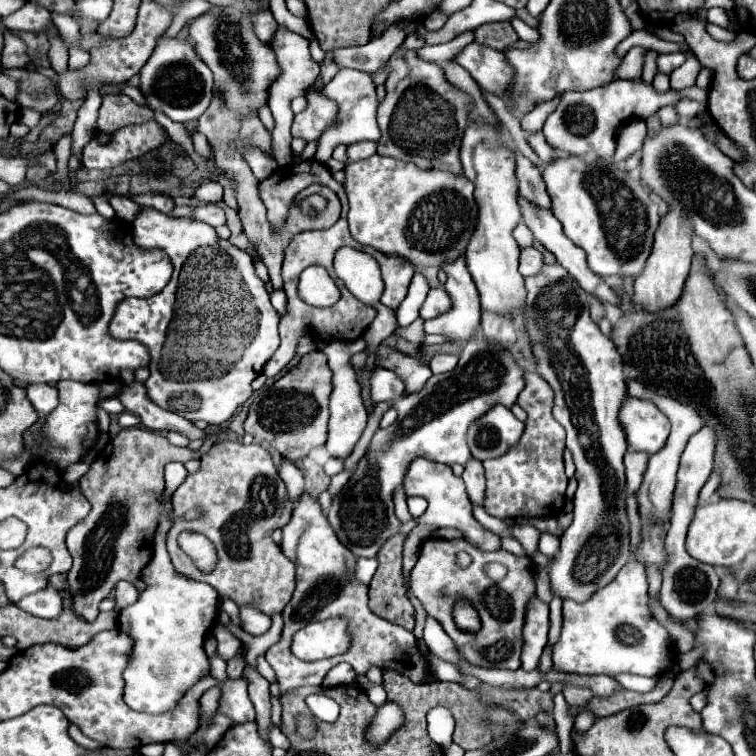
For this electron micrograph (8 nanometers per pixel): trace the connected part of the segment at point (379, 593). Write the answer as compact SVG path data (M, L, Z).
M396 534L388 538L388 542L380 548L378 552L378 570L370 582L370 610L378 614L384 620L390 620L398 626L404 626L406 630L414 630L414 606L408 600L406 594L406 580L402 576L402 544L404 544L404 534Z

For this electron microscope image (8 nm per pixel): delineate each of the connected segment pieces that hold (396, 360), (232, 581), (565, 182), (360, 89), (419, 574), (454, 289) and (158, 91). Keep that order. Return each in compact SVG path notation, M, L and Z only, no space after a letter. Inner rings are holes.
M380 344L376 348L376 356L380 366L400 374L402 382L406 382L406 392L414 394L420 392L424 388L424 382L428 382L428 378L432 376L432 370L428 366L424 366L420 360L406 356L402 352L398 352L396 348L390 348L386 344Z
M226 440L226 442L214 444L210 448L210 452L202 456L200 462L202 462L202 468L198 472L194 472L194 474L188 474L186 480L178 486L178 490L172 496L172 506L174 506L174 518L176 520L174 520L174 526L172 526L170 534L168 534L168 552L170 552L174 568L180 574L188 576L188 578L194 578L194 580L200 580L200 582L206 582L206 584L214 586L220 596L226 596L226 598L234 600L238 606L256 604L266 614L282 612L284 606L288 604L288 600L292 598L294 588L296 588L296 568L294 568L292 560L282 556L280 546L270 538L270 534L272 534L272 530L282 528L290 520L292 502L288 498L288 492L286 492L286 486L284 486L282 478L278 476L278 472L274 468L272 456L258 444L244 446L240 442ZM194 506L200 506L204 510L204 516L200 520L184 520L184 514ZM184 530L200 532L200 534L208 536L214 542L220 560L218 560L218 566L212 572L208 572L208 574L200 572L194 566L192 558L188 558L180 550L176 538Z
M568 156L550 162L544 168L544 182L552 198L552 214L560 220L564 234L580 246L588 256L588 266L598 276L638 276L646 264L646 258L652 250L654 232L658 228L660 216L658 206L650 202L644 194L644 186L626 176L610 162L588 164L584 158Z
M342 68L328 84L320 88L320 92L338 104L338 118L336 118L336 126L330 126L330 130L320 136L318 152L314 156L316 160L328 160L336 144L352 144L360 140L374 140L374 142L380 140L380 128L376 124L376 108L378 108L376 86L370 74L352 70L352 68Z
M430 538L422 544L420 558L410 572L410 592L422 602L426 612L436 618L444 632L454 640L462 658L476 666L498 666L498 668L520 668L520 652L522 652L522 626L528 598L534 596L534 568L530 558L514 556L506 550L482 552L468 544L464 538L458 540L440 540ZM458 550L466 550L472 556L472 564L468 568L460 568L456 564ZM502 562L508 568L504 580L494 582L484 574L484 564ZM458 596L470 598L472 606L478 610L482 620L480 632L464 632L454 624L452 606Z
M458 258L456 262L444 266L444 272L448 274L448 280L446 280L446 292L450 294L450 300L452 300L452 306L448 312L440 314L438 318L432 318L432 320L424 320L424 332L426 334L442 334L446 336L450 342L466 342L468 338L474 338L478 334L478 328L480 328L480 294L476 290L476 284L466 268L466 262L464 258Z
M160 36L148 62L140 70L140 92L152 110L164 112L174 122L198 120L212 100L212 70L198 58L188 38Z

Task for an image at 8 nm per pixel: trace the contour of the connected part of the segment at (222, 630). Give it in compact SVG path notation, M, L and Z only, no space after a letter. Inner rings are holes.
M218 624L214 628L214 638L218 640L218 654L224 658L224 660L230 660L234 658L240 648L242 648L242 642L224 626L224 624Z

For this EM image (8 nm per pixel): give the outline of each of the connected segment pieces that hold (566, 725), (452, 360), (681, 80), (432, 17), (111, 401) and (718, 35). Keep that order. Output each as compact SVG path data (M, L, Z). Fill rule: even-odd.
M562 692L555 695L553 709L553 719L559 737L559 751L567 754L573 750L571 731L573 728L573 717L568 713L569 705Z
M436 352L430 360L430 364L434 364L434 374L438 372L448 372L454 370L458 364L458 356L456 354L448 354L448 352Z
M688 56L688 60L670 74L670 86L674 90L682 90L682 88L694 86L696 84L696 76L698 76L700 70L702 70L702 64L698 62L698 58L696 56Z
M433 12L426 17L423 23L428 31L433 32L441 29L447 20L448 17L441 12Z
M104 398L100 402L100 408L104 408L108 414L120 414L120 412L124 412L124 406L122 406L122 402L118 398Z
M706 24L706 30L708 30L708 34L710 34L712 38L716 38L716 40L722 40L722 42L732 42L732 40L736 38L734 34L730 34L728 30L724 30L724 28L716 26L716 24Z

